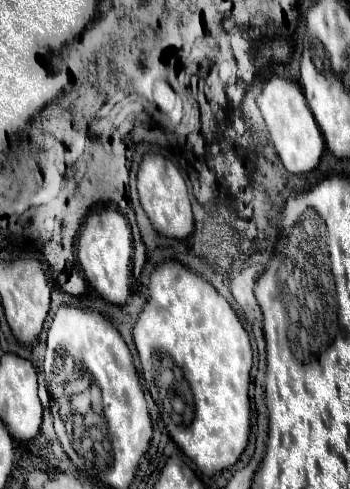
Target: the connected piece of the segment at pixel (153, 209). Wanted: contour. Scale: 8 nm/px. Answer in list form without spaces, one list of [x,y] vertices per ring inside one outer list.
[[[151,153],[143,155],[143,161],[137,173],[137,191],[139,191],[139,199],[147,217],[151,219],[153,227],[161,235],[183,239],[193,231],[193,211],[191,211],[185,179],[179,173],[179,169],[171,161],[167,161],[163,155],[151,155]]]

